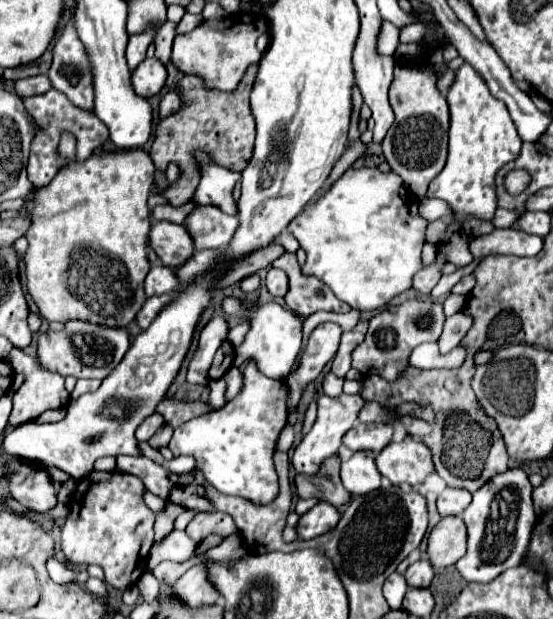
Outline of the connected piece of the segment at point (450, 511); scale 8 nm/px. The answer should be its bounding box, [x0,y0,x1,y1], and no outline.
[437,488,471,516]

